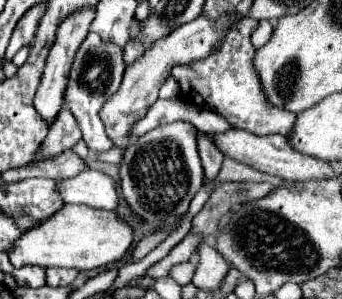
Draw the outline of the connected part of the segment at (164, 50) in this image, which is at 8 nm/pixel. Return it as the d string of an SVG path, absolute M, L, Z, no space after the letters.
M199 16L197 20L183 24L179 28L175 28L175 32L171 32L167 38L159 40L153 44L151 50L147 50L133 66L129 66L125 70L123 82L119 86L119 90L105 102L105 106L101 108L99 116L105 124L105 132L107 136L113 140L115 146L125 148L129 142L129 130L131 126L145 116L147 108L157 100L159 88L163 86L163 82L169 78L171 68L177 64L189 64L191 60L199 60L199 58L207 58L213 50L213 44L221 38L221 34L225 34L229 30L229 26L233 22L237 22L239 16L231 16L231 18L221 18L219 22L209 22L207 18Z

